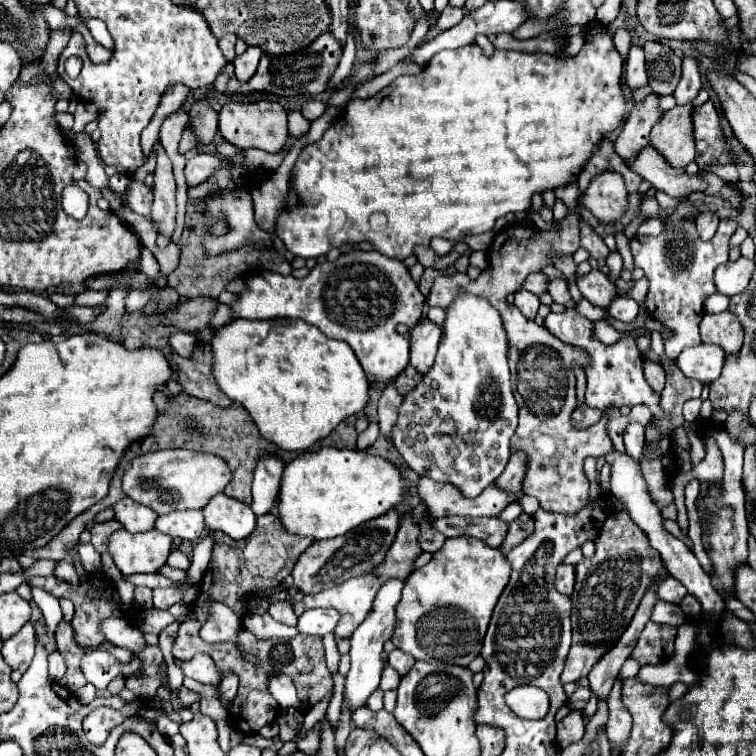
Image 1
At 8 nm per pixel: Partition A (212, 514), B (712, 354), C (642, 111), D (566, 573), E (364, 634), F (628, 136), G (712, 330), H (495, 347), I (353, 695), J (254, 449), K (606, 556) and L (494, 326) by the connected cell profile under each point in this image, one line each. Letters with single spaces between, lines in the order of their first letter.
A
B
C F
D
E I
G
H L
J
K

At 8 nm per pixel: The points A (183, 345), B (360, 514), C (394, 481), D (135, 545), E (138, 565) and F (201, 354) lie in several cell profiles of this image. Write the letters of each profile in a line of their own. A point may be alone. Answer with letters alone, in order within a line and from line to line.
A
B C
D E
F

